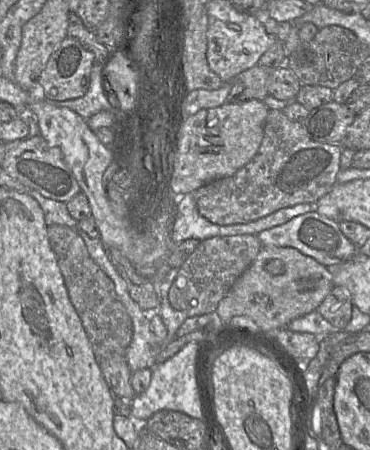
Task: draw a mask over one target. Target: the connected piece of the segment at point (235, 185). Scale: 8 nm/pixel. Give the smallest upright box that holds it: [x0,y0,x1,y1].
[194,109,342,225]

